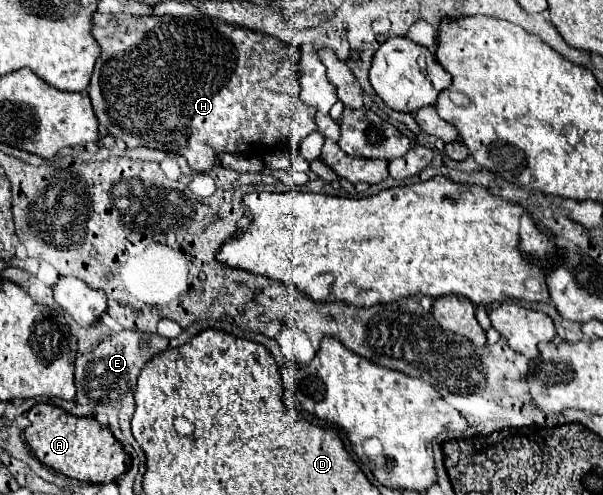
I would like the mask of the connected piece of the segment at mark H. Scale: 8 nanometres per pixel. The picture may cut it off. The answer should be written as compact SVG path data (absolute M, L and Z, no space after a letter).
M117 16L111 18L107 26L93 26L93 36L97 40L97 44L101 46L101 56L95 64L93 76L91 76L91 84L89 84L89 96L95 108L95 114L99 118L99 122L103 124L103 128L119 142L123 142L127 148L137 148L137 146L147 146L147 148L157 148L157 150L165 150L165 152L175 152L181 154L183 158L187 158L189 166L195 172L207 172L211 170L211 166L219 164L217 160L217 152L231 152L231 154L265 154L269 152L273 146L293 140L299 142L301 138L309 136L311 132L317 130L313 118L315 112L307 110L307 106L303 106L303 102L299 102L299 78L297 78L297 66L299 66L299 46L291 46L291 44L283 44L271 36L265 34L255 34L251 30L245 28L233 28L233 26L221 26L221 24L213 24L207 20L195 20L195 18L175 18L175 16L161 16L165 18L167 24L167 38L163 34L163 42L159 42L159 18L157 16Z

